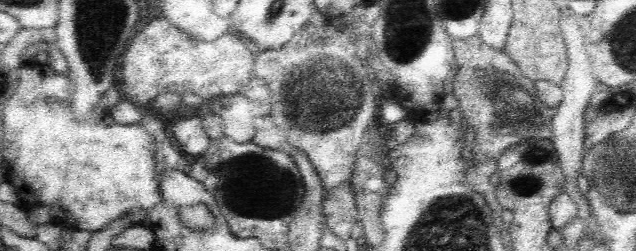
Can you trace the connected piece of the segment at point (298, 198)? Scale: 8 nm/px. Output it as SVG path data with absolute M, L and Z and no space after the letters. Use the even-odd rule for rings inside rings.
M227 137L211 142L206 152L196 157L189 175L201 182L212 196L216 194L216 200L222 196L232 212L244 216L282 218L288 214L295 214L294 210L297 210L302 202L304 193L299 168L289 152L268 150L260 148L257 144L236 144ZM218 190L224 190L226 194L220 194ZM242 202L244 210L236 210L242 206Z

